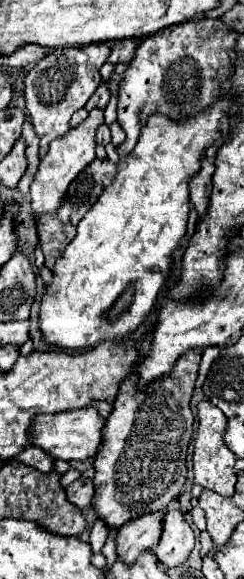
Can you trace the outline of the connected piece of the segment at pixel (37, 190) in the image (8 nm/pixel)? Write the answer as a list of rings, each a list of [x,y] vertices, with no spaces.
[[[93,109],[79,127],[75,127],[67,133],[67,137],[55,139],[51,143],[51,149],[41,159],[35,179],[31,183],[31,207],[33,207],[35,215],[53,213],[61,205],[69,183],[95,159],[95,133],[97,133],[99,125],[103,125],[103,109]]]

